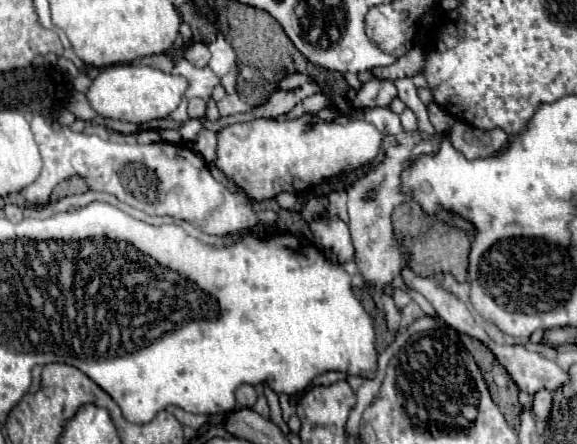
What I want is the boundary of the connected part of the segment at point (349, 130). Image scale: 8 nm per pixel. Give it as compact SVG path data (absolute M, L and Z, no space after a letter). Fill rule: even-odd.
M303 115L301 119L293 121L273 121L273 119L255 119L249 123L237 123L229 125L223 131L217 133L219 145L217 145L217 167L249 197L263 201L279 195L281 191L297 193L305 187L319 183L327 177L335 177L343 171L351 171L361 167L363 163L369 163L375 159L381 147L381 133L369 125L367 121L349 121L345 125L341 123L325 123L317 121L313 115ZM313 123L309 131L305 131L305 125Z

